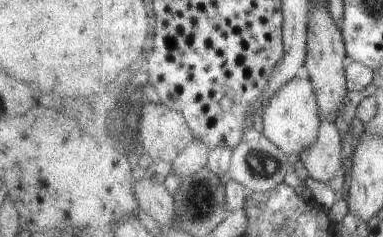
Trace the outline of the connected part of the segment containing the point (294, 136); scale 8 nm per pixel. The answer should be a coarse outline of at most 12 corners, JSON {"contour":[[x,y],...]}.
{"contour":[[311,77],[271,99],[264,133],[287,155],[317,145],[323,117]]}

